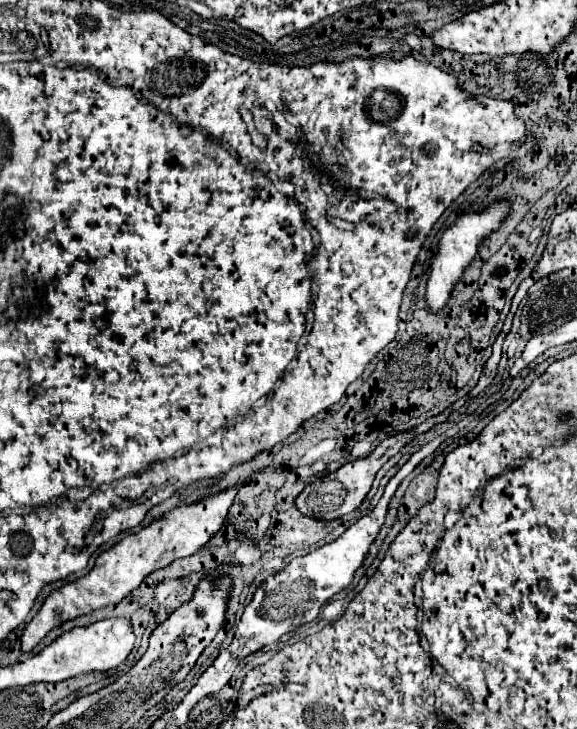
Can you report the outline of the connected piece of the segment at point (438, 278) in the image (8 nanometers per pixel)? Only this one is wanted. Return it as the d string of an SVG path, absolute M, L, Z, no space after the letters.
M499 201L499 203L493 203L489 209L481 211L481 213L469 213L469 215L461 215L441 237L441 245L439 245L439 253L433 261L433 267L431 267L431 277L427 281L427 307L431 311L439 311L445 307L453 287L459 283L465 267L473 261L473 257L477 255L477 249L481 245L481 241L499 227L499 223L507 217L509 213L509 203L507 201Z

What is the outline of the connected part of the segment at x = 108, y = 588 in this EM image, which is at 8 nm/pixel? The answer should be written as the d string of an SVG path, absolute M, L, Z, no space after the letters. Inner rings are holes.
M227 487L225 491L211 493L187 507L175 507L175 509L163 513L159 519L151 521L141 531L137 531L133 535L125 535L117 545L103 551L97 557L95 567L87 575L83 575L71 583L65 583L63 587L51 591L45 597L37 615L23 629L23 635L21 635L23 651L31 651L53 627L61 625L63 621L75 619L83 613L97 609L97 607L119 603L125 595L129 595L133 589L137 589L149 573L167 567L173 559L189 557L189 555L197 553L219 531L235 495L237 495L237 487Z

